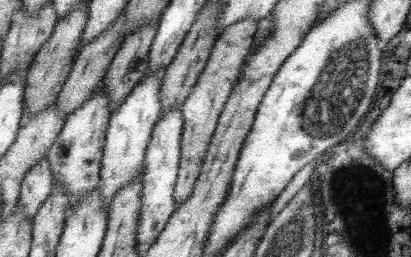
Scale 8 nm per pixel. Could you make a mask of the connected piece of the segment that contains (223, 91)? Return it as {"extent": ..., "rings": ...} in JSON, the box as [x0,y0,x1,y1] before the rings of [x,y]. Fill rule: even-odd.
{"extent":[174,17,260,205],"rings":[[[247,17],[220,32],[192,93],[181,103],[183,115],[181,158],[174,189],[174,200],[177,201],[177,205],[183,204],[193,195],[193,188],[201,175],[201,164],[204,162],[205,154],[208,153],[209,143],[217,131],[221,111],[225,109],[229,95],[236,89],[243,65],[253,49],[258,27],[260,27],[260,19]]]}

